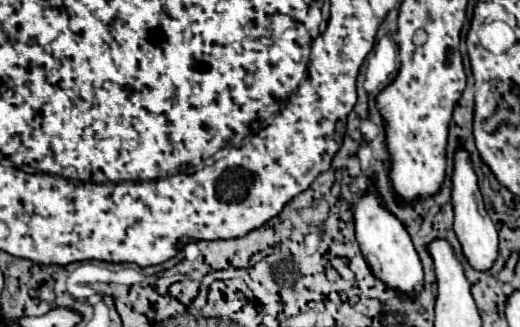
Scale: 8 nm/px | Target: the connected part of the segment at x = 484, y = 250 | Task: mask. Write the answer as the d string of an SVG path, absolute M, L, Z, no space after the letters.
M458 148L454 152L454 174L452 174L452 206L454 206L454 232L462 244L462 252L476 270L488 270L498 256L498 232L484 208L484 200L478 188L478 176L472 166L468 150Z

